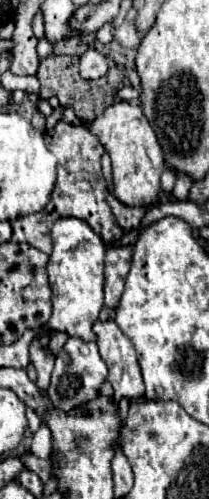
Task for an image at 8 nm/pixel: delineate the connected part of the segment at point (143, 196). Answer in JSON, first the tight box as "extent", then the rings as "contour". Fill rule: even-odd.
{"extent":[87,102,165,206],"contour":[[[115,102],[91,124],[87,124],[101,144],[107,148],[113,162],[113,194],[127,206],[153,206],[161,192],[161,174],[165,172],[165,160],[161,146],[149,122],[145,122],[141,106],[131,102]]]}

